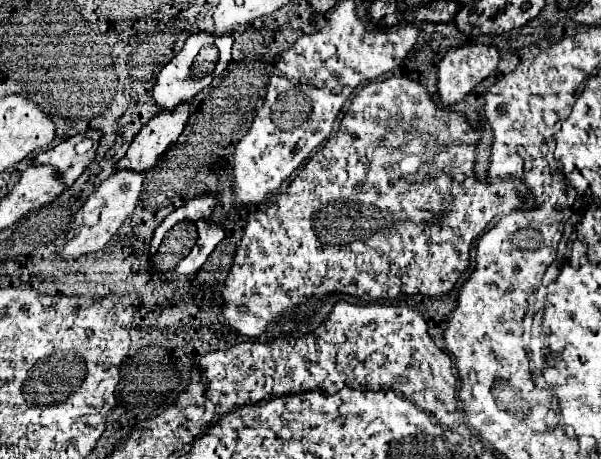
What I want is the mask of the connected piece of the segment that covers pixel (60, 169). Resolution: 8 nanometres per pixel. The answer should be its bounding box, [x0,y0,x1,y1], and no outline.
[31,130,101,186]

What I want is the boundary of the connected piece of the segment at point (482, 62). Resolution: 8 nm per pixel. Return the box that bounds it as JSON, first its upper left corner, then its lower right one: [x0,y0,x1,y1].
[437,44,499,106]

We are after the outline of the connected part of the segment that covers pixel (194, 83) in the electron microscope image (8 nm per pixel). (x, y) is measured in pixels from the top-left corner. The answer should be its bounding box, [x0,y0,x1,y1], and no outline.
[151,32,233,112]

